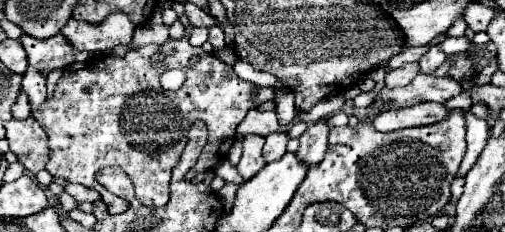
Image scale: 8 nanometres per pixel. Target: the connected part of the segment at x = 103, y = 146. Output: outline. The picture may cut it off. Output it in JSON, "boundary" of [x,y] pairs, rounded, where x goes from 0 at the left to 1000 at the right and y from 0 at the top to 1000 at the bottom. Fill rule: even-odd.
{"boundary":[[[368,112],[368,147],[356,172],[337,164],[321,198],[293,190],[293,198],[257,216],[246,250],[226,250],[226,241],[178,250],[170,267],[147,267],[147,276],[139,276],[139,284],[131,284],[123,302],[123,336],[111,362],[103,431],[91,431],[75,474],[63,483],[63,500],[75,526],[83,526],[83,552],[95,578],[99,698],[91,707],[91,733],[103,759],[111,759],[111,767],[119,759],[119,767],[131,767],[139,784],[186,810],[202,845],[202,862],[214,879],[214,914],[230,922],[230,914],[238,914],[238,853],[226,845],[222,828],[214,828],[214,810],[206,810],[202,793],[194,793],[190,750],[202,724],[242,724],[257,759],[257,776],[265,793],[269,853],[285,888],[297,888],[297,897],[325,888],[333,871],[337,741],[341,741],[345,707],[356,690],[356,664],[360,664],[364,621],[368,621],[368,560],[376,552],[376,534],[384,517],[404,517],[408,526],[408,543],[412,543],[412,621],[408,621],[408,647],[396,664],[388,716],[372,741],[372,776],[380,776],[396,741],[428,724],[448,681],[451,638],[463,612],[467,543],[483,517],[491,474],[511,466],[523,440],[543,440],[547,397],[554,379],[562,379],[562,362],[547,353],[547,371],[519,379],[519,371],[507,371],[499,353],[487,353],[487,345],[471,336],[467,310],[459,302],[459,284],[444,276],[424,233],[404,224],[396,198],[380,198],[372,181],[376,129],[380,129],[380,112]],[[309,224],[321,224],[329,250],[321,259],[321,276],[305,284],[297,267],[297,250]],[[376,241],[396,241],[396,267],[384,293],[368,302],[368,353],[360,362],[360,379],[349,388],[349,397],[321,388],[313,336],[329,302],[329,284],[372,276]]]}

